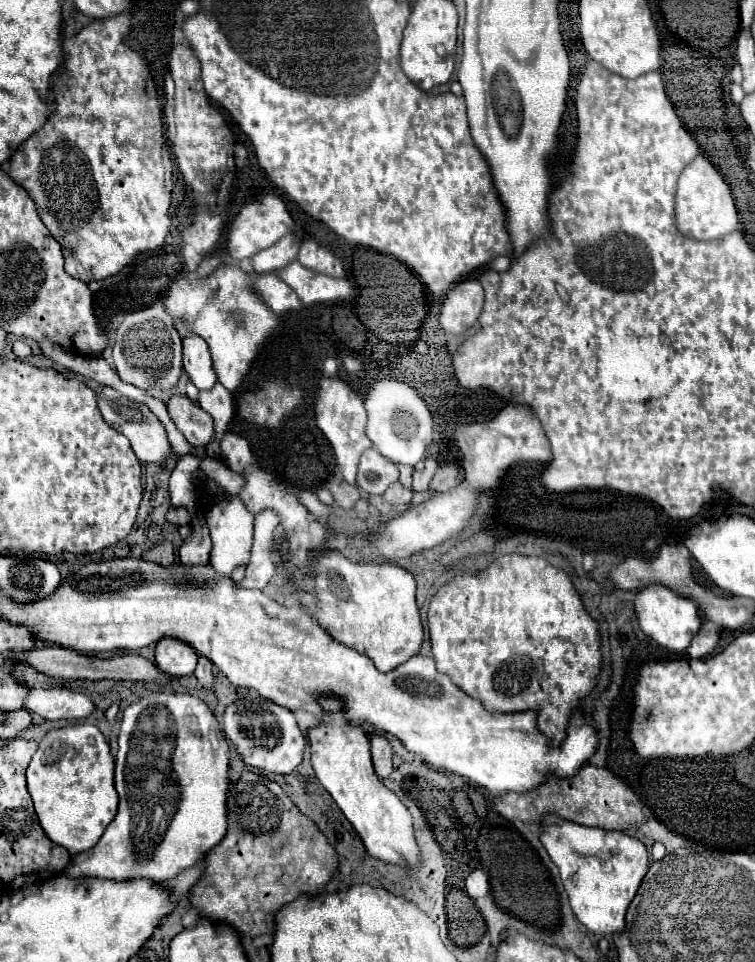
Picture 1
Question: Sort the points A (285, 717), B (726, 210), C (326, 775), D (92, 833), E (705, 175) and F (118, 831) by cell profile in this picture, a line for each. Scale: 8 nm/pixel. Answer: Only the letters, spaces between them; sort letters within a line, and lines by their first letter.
A
B E
C
D
F

